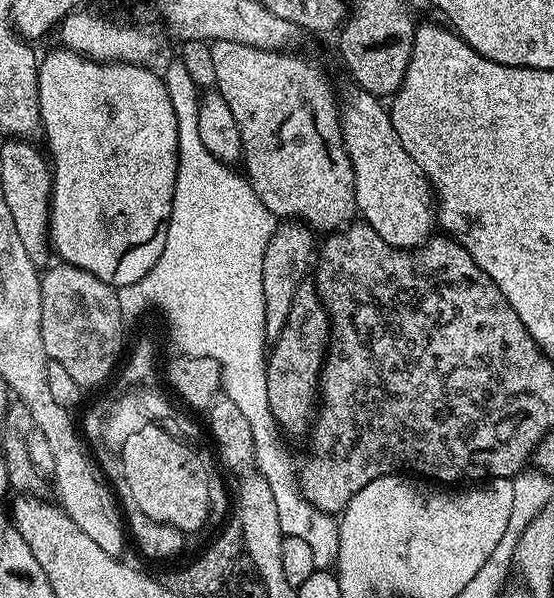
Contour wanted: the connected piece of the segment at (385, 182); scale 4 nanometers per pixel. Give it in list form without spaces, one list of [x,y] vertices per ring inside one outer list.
[[[350,86],[346,93],[341,93],[338,117],[354,171],[357,215],[372,226],[388,246],[413,250],[425,244],[436,228],[436,197],[430,180],[416,166],[408,150],[400,146],[387,105],[364,89]]]

